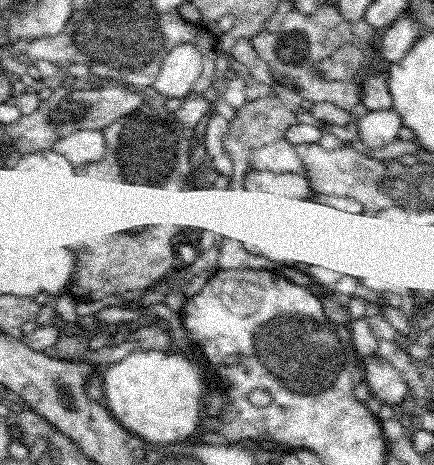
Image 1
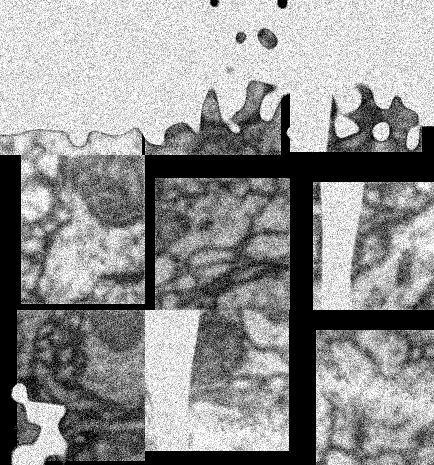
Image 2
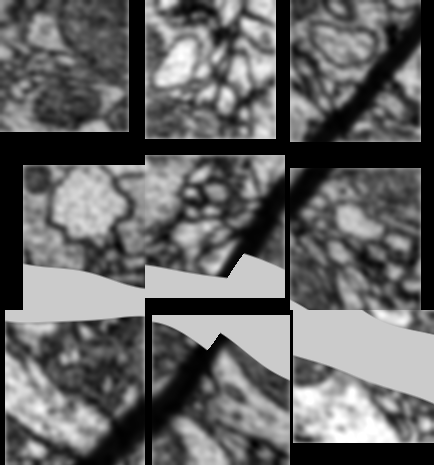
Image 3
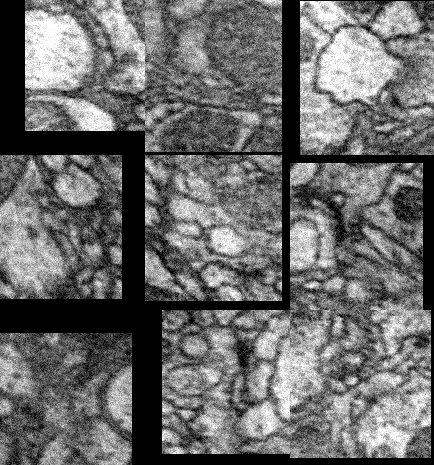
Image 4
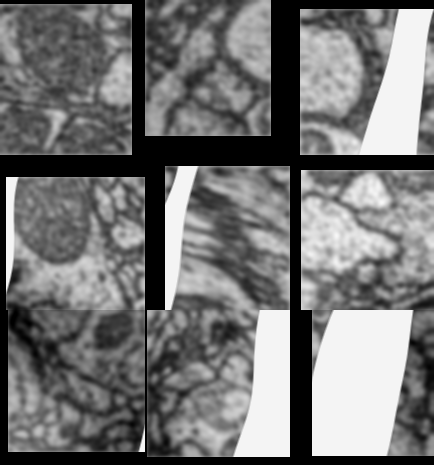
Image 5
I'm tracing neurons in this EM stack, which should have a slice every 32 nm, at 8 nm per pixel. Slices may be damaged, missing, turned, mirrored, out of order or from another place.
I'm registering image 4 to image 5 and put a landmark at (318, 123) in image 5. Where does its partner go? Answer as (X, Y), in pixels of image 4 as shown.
(49, 95)

